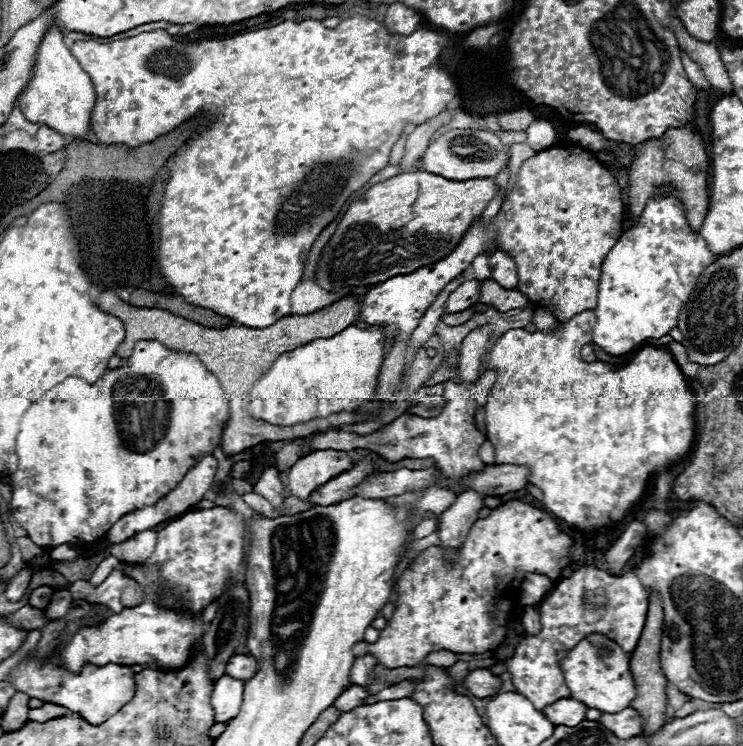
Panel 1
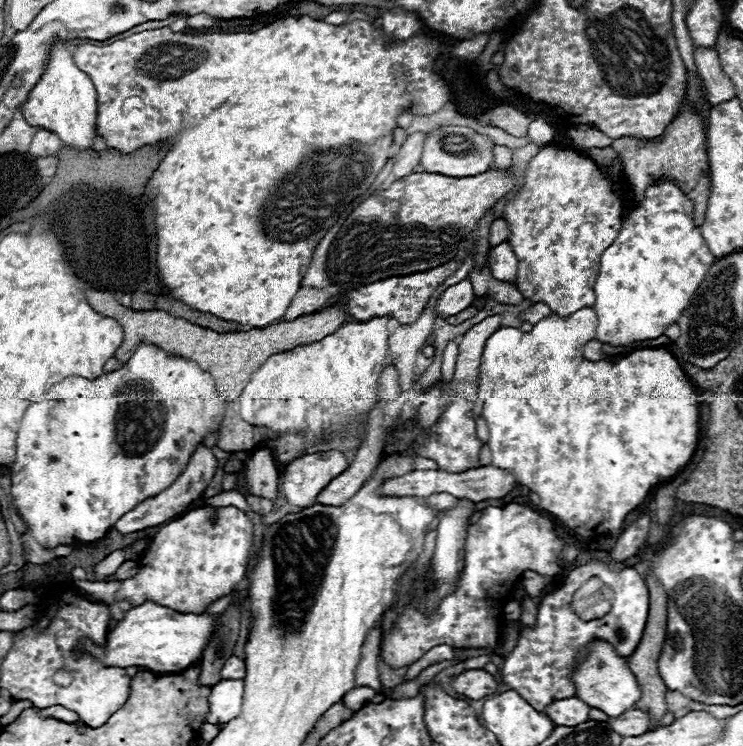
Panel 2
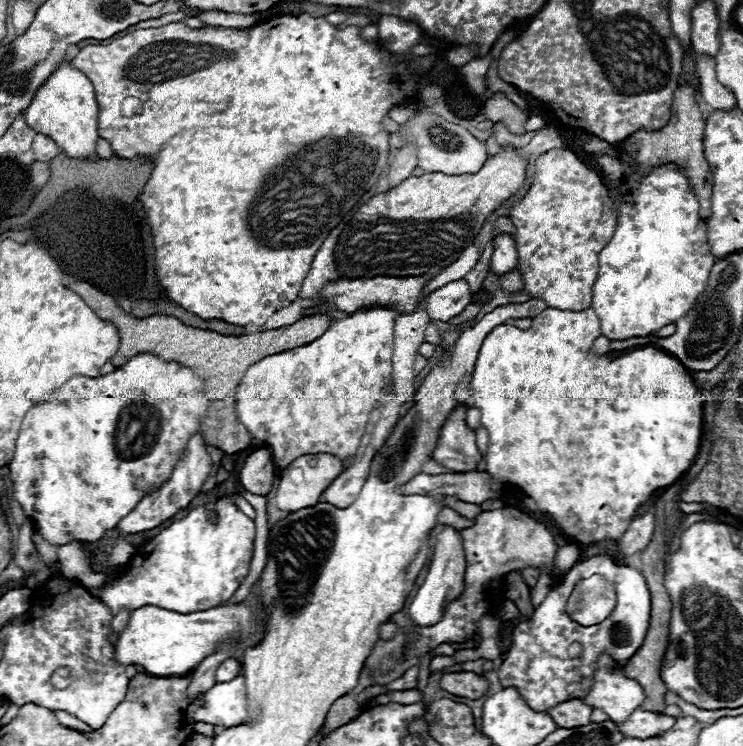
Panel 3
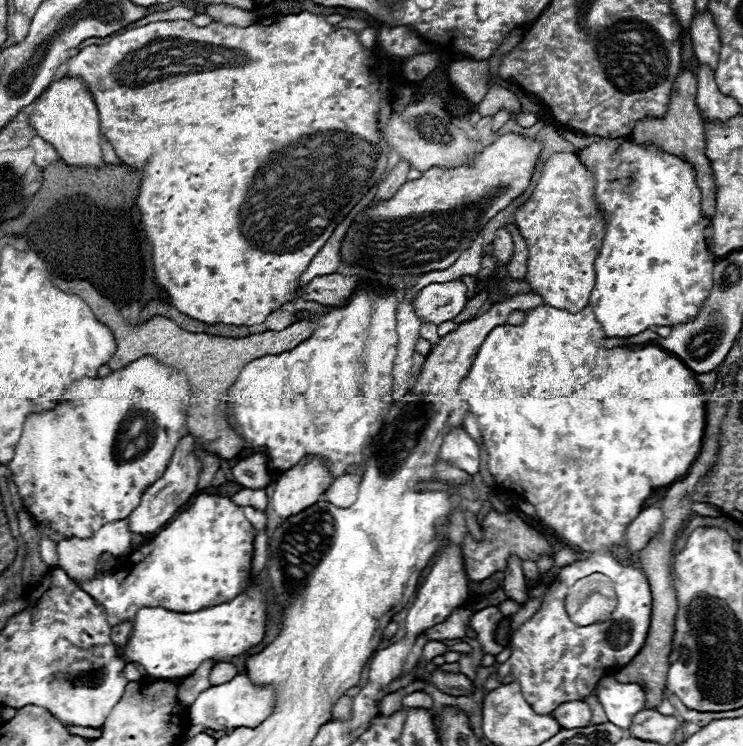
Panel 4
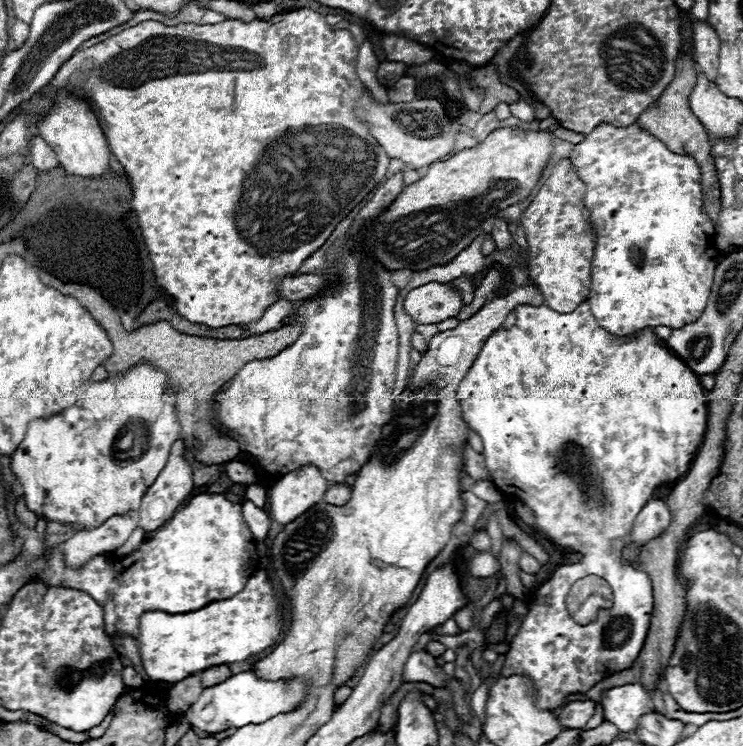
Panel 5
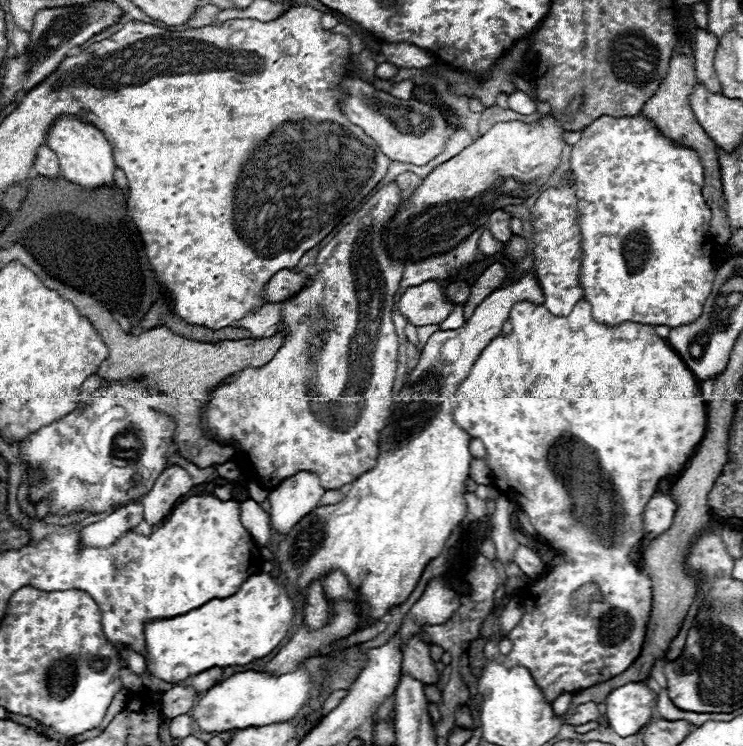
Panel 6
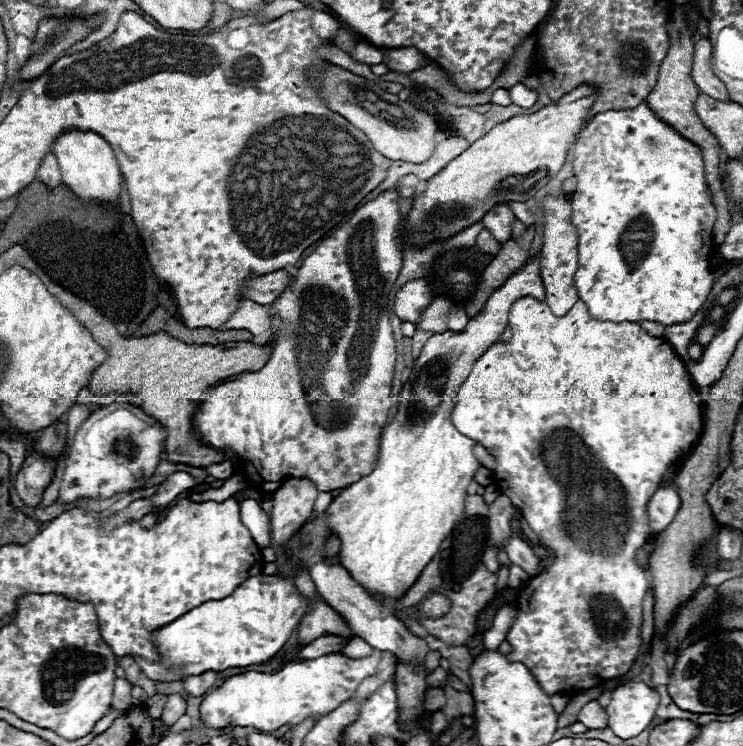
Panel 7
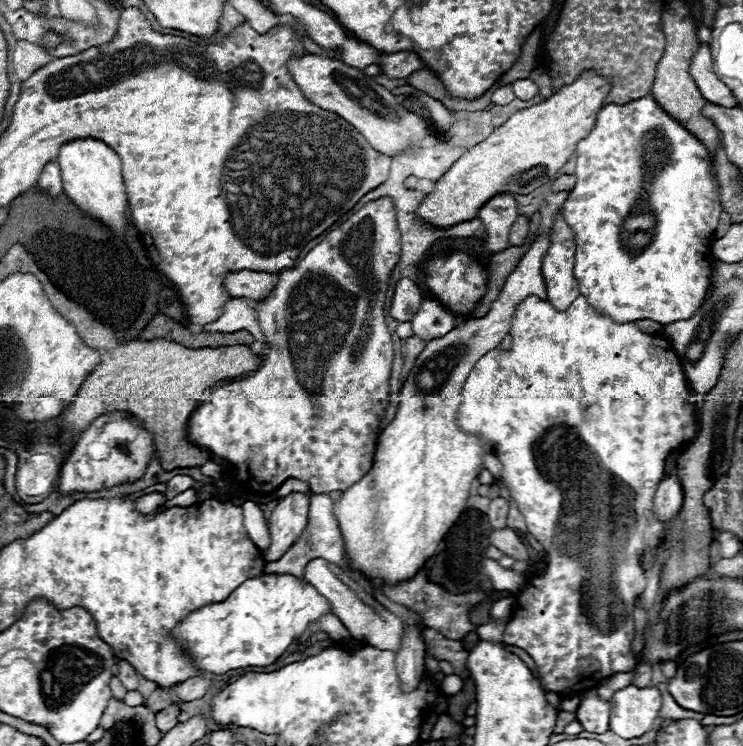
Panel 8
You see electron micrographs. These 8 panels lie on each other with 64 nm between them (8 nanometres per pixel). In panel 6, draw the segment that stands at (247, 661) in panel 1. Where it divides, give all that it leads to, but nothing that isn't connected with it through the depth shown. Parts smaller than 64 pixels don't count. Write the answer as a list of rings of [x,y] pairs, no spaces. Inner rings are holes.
[[[210,668],[206,672],[200,672],[196,676],[192,676],[188,682],[198,690],[198,692],[206,692],[210,686],[214,686],[222,676],[222,670],[220,668]]]

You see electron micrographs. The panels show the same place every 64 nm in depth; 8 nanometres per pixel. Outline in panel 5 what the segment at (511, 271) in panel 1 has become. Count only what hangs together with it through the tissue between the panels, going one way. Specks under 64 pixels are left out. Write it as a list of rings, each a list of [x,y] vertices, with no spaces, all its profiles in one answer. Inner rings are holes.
[[[494,218],[494,220],[496,222],[492,226],[492,238],[500,250],[506,250],[512,244],[512,234],[508,230],[508,222],[502,218]]]

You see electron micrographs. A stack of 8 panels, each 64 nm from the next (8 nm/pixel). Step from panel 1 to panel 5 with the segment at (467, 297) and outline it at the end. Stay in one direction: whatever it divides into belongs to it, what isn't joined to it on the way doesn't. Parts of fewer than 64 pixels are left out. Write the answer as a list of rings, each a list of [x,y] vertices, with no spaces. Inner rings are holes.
[[[430,282],[414,288],[404,298],[404,310],[418,324],[438,324],[456,316],[462,308],[460,294],[448,284]]]

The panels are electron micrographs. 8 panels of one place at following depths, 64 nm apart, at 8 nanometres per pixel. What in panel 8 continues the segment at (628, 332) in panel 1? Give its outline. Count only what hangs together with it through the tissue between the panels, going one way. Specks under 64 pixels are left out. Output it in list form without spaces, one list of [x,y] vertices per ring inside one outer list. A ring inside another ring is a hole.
[[[648,94],[644,98],[638,98],[628,104],[606,104],[596,118],[596,128],[586,136],[584,140],[578,142],[576,152],[576,184],[570,190],[570,196],[564,202],[564,218],[566,224],[574,230],[574,244],[576,244],[576,254],[574,254],[574,278],[580,284],[580,294],[584,294],[590,304],[614,318],[616,322],[634,322],[634,320],[654,320],[660,324],[672,324],[676,320],[688,320],[702,304],[708,286],[710,286],[710,242],[714,238],[714,230],[718,226],[720,214],[722,214],[722,194],[718,192],[720,186],[714,176],[714,166],[710,162],[706,146],[692,136],[678,120],[674,120],[670,114],[666,114],[656,100]]]

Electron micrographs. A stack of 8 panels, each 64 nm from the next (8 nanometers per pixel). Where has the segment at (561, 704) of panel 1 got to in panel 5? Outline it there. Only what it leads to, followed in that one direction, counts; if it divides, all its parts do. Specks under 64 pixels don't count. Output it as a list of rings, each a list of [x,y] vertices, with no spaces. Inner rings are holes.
[[[592,700],[586,702],[570,702],[564,710],[556,710],[554,714],[562,722],[564,728],[584,728],[584,724],[594,716],[596,704]]]

